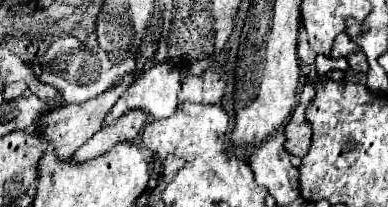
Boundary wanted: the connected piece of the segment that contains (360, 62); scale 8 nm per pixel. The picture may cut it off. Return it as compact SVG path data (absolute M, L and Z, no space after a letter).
M354 52L354 54L346 56L346 60L354 72L364 72L364 74L368 72L368 62L366 62L366 56L362 52Z

